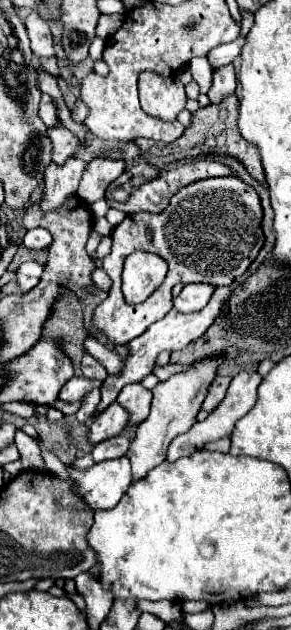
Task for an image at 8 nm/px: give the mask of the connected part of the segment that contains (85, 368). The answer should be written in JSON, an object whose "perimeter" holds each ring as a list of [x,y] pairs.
{"perimeter":[[[84,353],[84,359],[82,359],[82,363],[80,363],[80,365],[82,365],[82,375],[84,375],[84,377],[104,381],[106,371],[104,371],[104,367],[102,367],[94,357],[90,357],[88,353]]]}

